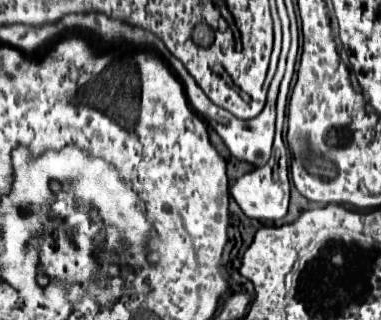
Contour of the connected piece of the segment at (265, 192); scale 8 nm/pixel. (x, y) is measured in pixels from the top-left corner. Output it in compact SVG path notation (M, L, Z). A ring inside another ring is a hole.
M274 138L274 150L275 156L272 156L265 166L255 168L255 170L243 174L229 188L231 196L235 198L235 202L243 210L243 214L249 216L249 218L257 218L257 220L279 220L279 218L283 218L287 214L290 201L291 180L289 176L288 148L283 138L279 138L279 140ZM277 144L283 144L283 146L281 148L275 148Z

